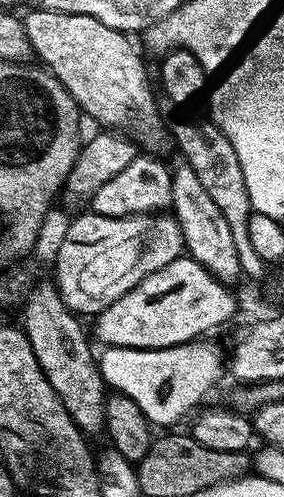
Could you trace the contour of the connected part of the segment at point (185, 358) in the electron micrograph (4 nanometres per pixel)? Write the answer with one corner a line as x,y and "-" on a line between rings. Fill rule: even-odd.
199,338
192,342
183,342
182,345
174,345
166,349
138,349
136,354
140,354
140,366
136,370
128,370
124,378
120,378
120,386
124,386
124,395
128,399
144,398
148,390
144,386
156,386
156,398
164,394
160,386
172,386
172,390
180,390
176,398
180,398
180,406
172,410
172,420
181,423
184,418
180,410
188,406
188,402
197,409
205,398
206,394
217,384
226,370
226,356
222,354
221,348
210,338

